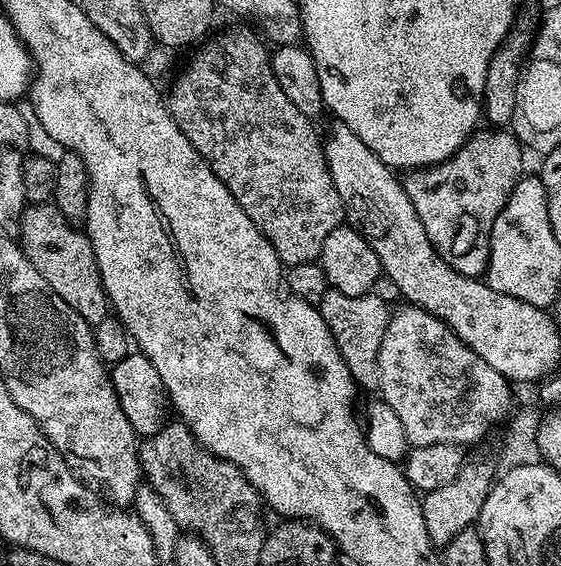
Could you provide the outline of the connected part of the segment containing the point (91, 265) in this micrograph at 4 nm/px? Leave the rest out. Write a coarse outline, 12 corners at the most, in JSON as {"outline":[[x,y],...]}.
{"outline":[[53,202],[17,234],[36,273],[88,324],[107,318],[92,241]]}

